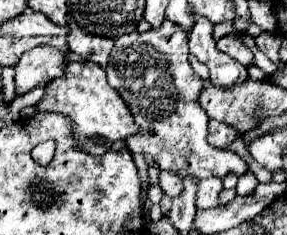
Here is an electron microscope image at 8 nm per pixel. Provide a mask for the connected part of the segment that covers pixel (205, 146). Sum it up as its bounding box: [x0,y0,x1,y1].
[106,20,250,178]

